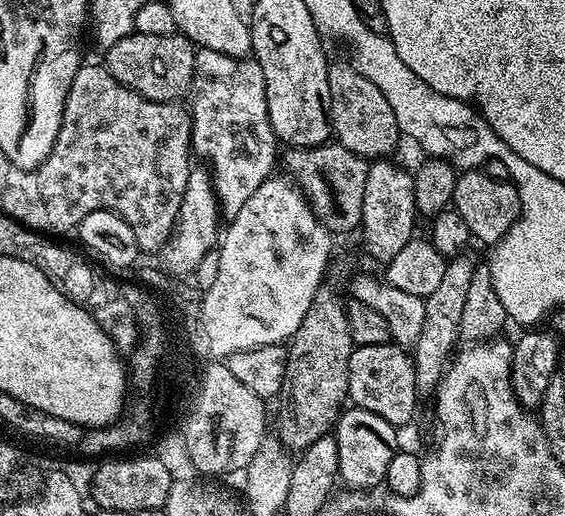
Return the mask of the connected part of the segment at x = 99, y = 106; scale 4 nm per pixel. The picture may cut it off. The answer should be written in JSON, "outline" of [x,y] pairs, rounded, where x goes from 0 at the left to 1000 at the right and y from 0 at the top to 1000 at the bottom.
{"outline":[[[140,128],[135,149],[124,167],[124,178],[113,203],[110,221],[110,248],[96,275],[96,291],[83,308],[71,318],[67,329],[67,378],[65,384],[80,403],[83,428],[94,440],[131,440],[136,442],[145,422],[165,409],[196,409],[211,417],[227,436],[234,436],[234,452],[241,452],[241,467],[253,488],[281,488],[301,465],[303,450],[310,440],[319,413],[319,397],[326,388],[326,370],[331,364],[335,335],[340,326],[340,287],[336,281],[336,225],[327,205],[306,200],[278,200],[267,192],[257,192],[248,180],[212,165],[188,136],[186,128],[152,130]]]}

